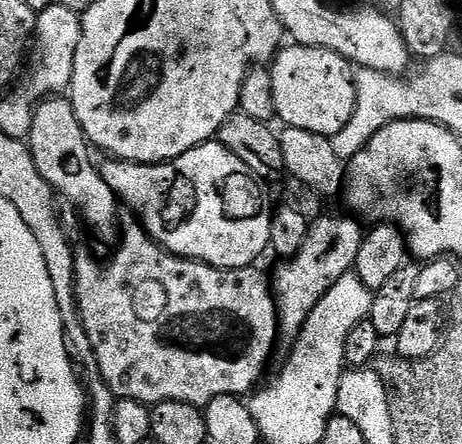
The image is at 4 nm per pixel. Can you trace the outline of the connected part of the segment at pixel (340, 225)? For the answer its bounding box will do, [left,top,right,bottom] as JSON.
[270,215,366,338]

